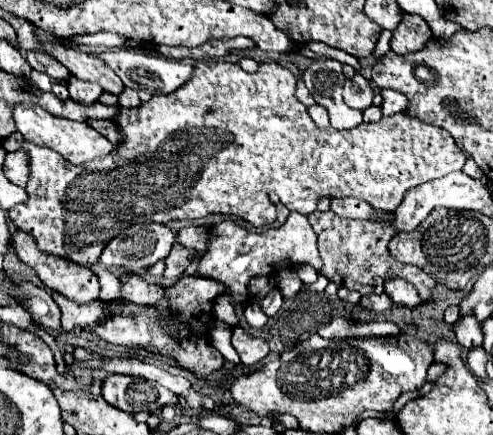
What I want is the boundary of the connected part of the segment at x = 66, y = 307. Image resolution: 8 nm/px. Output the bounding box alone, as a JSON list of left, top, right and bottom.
[52,292,104,330]

